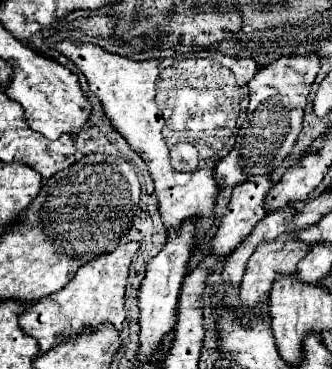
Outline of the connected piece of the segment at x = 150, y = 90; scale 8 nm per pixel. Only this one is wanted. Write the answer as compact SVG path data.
M62 40L52 48L68 56L80 68L88 80L90 90L102 102L104 114L128 140L132 150L146 162L154 180L154 192L164 226L178 230L184 220L192 220L196 226L194 250L198 250L214 222L216 196L220 192L220 186L214 178L218 156L206 156L206 160L198 160L198 168L190 168L190 172L178 172L178 168L170 168L170 144L166 144L166 136L162 136L162 112L158 112L158 76L162 76L162 68L170 68L170 64L174 64L174 58L134 62L130 58L110 54L90 42L78 44L72 40Z

